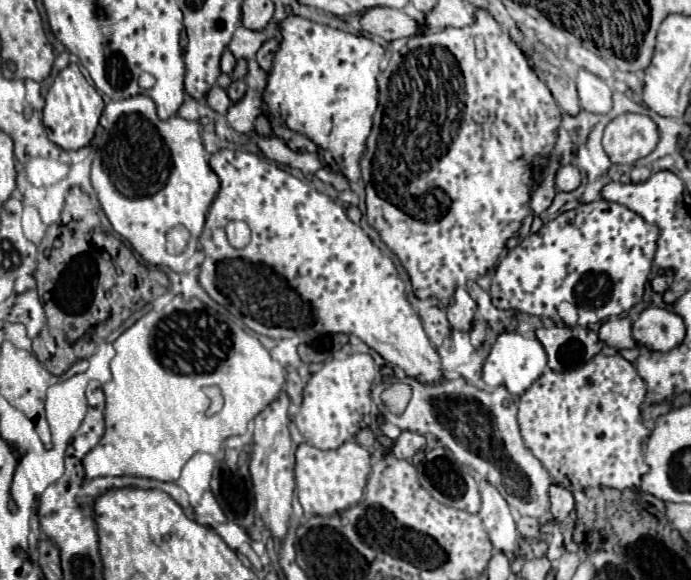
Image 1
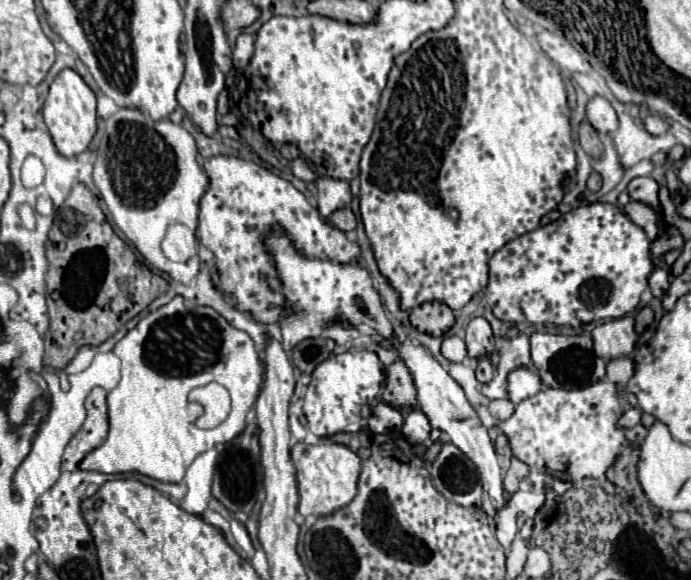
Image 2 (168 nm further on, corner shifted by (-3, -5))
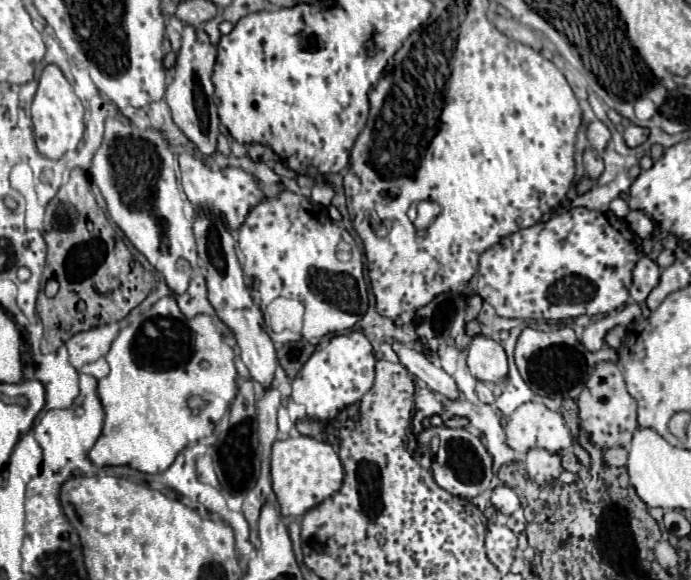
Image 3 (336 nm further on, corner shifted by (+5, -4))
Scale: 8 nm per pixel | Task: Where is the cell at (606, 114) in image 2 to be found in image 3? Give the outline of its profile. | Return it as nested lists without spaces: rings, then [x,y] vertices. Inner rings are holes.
[[[594,120],[592,124],[588,124],[588,144],[592,150],[596,152],[604,152],[608,142],[610,142],[610,130],[600,122],[600,120]]]

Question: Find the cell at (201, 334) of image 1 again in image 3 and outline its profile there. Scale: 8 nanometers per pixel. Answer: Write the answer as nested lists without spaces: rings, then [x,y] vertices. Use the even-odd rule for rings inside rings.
[[[160,298],[148,312],[122,328],[118,338],[112,342],[110,352],[106,354],[106,362],[110,366],[110,374],[98,382],[98,394],[106,418],[102,434],[90,450],[90,460],[96,466],[124,464],[146,474],[164,472],[188,444],[194,444],[200,438],[212,434],[216,422],[220,422],[238,390],[238,372],[234,366],[232,348],[224,344],[210,316],[198,314],[194,318],[186,318],[180,314],[174,298]],[[192,396],[200,396],[206,402],[200,414],[194,414],[188,406]]]

